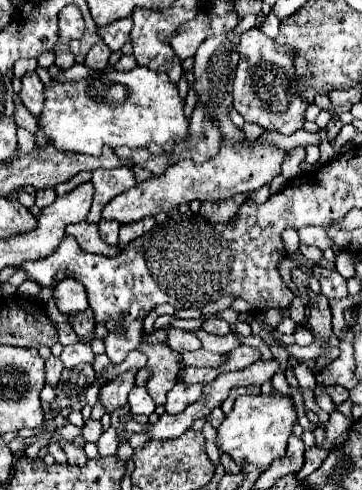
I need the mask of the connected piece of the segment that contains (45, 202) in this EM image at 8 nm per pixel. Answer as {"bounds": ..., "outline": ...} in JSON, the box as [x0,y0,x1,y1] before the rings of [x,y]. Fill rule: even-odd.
{"bounds":[35,187,56,209],"outline":[[[54,187],[38,190],[35,195],[35,205],[42,209],[52,204],[55,199],[56,193]]]}

